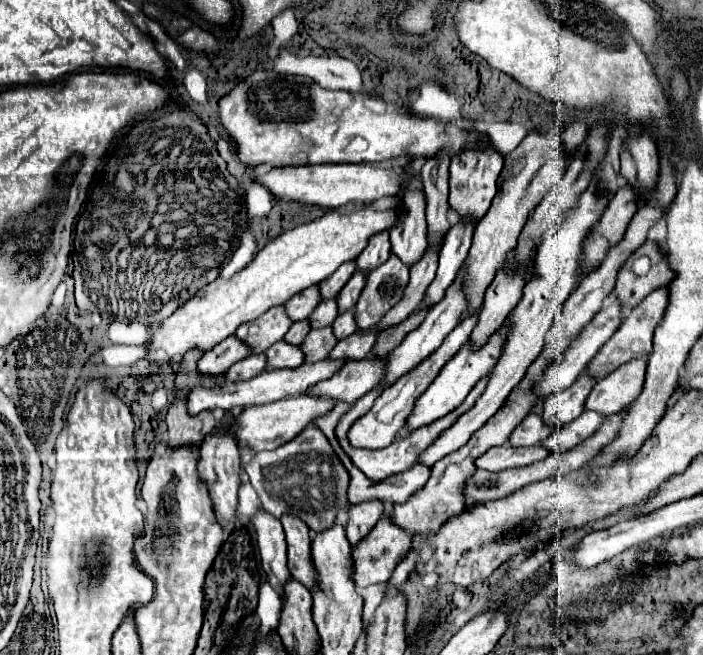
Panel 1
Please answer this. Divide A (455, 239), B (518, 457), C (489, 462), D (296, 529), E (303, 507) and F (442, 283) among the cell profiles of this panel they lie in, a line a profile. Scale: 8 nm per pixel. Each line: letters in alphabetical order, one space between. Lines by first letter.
A F
B C
D
E

